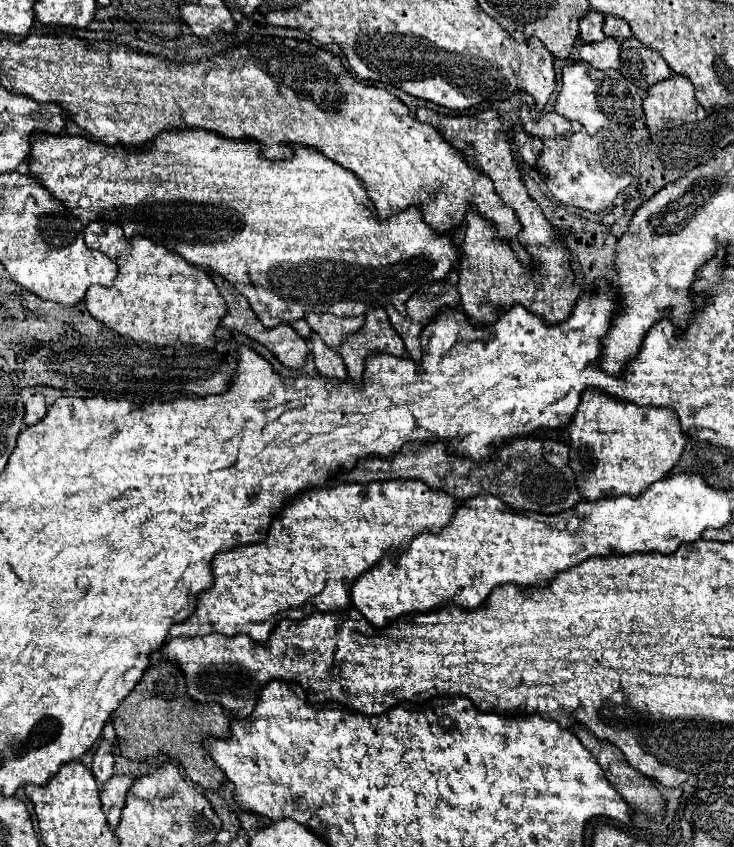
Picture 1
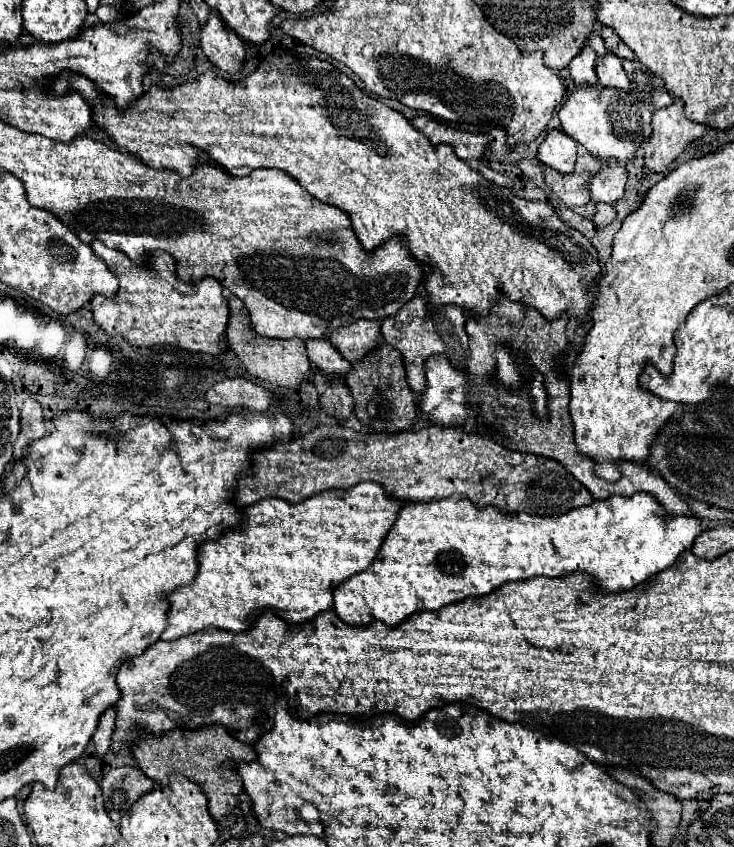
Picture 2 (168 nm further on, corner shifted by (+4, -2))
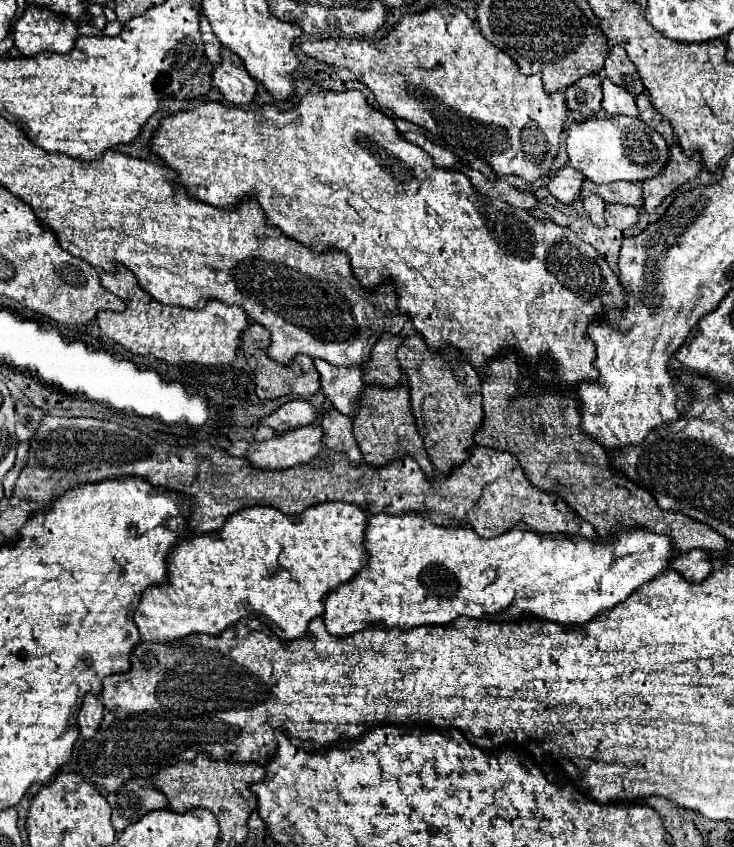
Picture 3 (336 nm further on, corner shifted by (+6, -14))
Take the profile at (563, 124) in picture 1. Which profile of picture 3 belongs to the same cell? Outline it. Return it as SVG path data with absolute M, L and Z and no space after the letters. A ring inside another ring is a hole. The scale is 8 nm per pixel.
M566 164L556 178L550 180L548 184L548 190L550 194L562 202L562 204L574 204L578 198L580 198L580 192L582 192L582 184L584 184L584 176L574 170L570 164Z

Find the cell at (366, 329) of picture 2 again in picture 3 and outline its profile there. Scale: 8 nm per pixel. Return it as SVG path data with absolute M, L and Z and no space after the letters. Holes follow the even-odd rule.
M384 334L376 346L372 348L370 360L364 364L364 382L376 384L382 388L396 388L398 384L406 384L406 374L396 362L396 350L404 344L400 336Z

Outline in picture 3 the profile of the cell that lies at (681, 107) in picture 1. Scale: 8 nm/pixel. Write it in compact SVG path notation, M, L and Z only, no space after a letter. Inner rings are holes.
M678 144L670 146L670 164L650 180L644 180L642 190L644 190L644 208L646 212L654 212L668 194L676 192L678 186L694 180L702 170L702 162L698 154L686 156Z

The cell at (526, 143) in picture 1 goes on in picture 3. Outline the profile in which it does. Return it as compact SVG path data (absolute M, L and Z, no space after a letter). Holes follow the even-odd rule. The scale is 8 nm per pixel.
M584 182L582 188L582 198L586 198L590 192L598 194L604 198L604 202L608 204L630 204L634 208L642 208L644 206L644 198L642 198L642 184L632 184L632 182L614 182L614 184L600 184L594 186L594 182Z

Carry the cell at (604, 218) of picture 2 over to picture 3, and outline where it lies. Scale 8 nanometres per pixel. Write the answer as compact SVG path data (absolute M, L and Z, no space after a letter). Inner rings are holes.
M590 194L590 196L584 198L584 210L590 216L592 224L606 226L606 222L604 222L604 206L606 206L606 202L596 194Z

